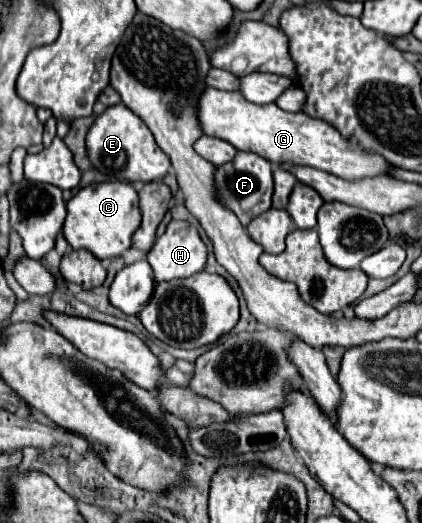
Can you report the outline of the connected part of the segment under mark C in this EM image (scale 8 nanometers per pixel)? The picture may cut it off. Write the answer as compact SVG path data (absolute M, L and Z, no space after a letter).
M104 182L80 188L68 204L68 216L64 222L64 238L74 250L88 250L96 258L116 258L132 244L132 234L140 226L138 192L128 182Z

